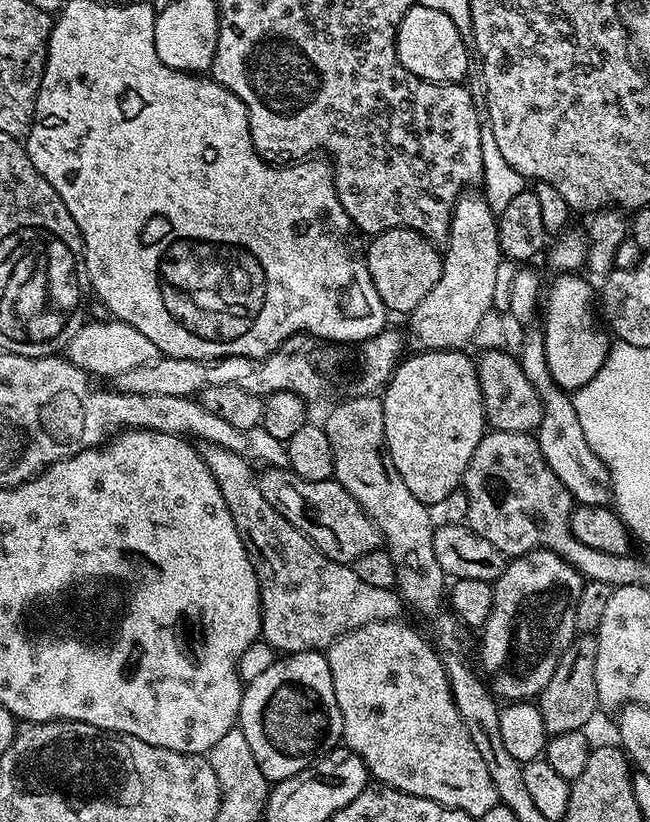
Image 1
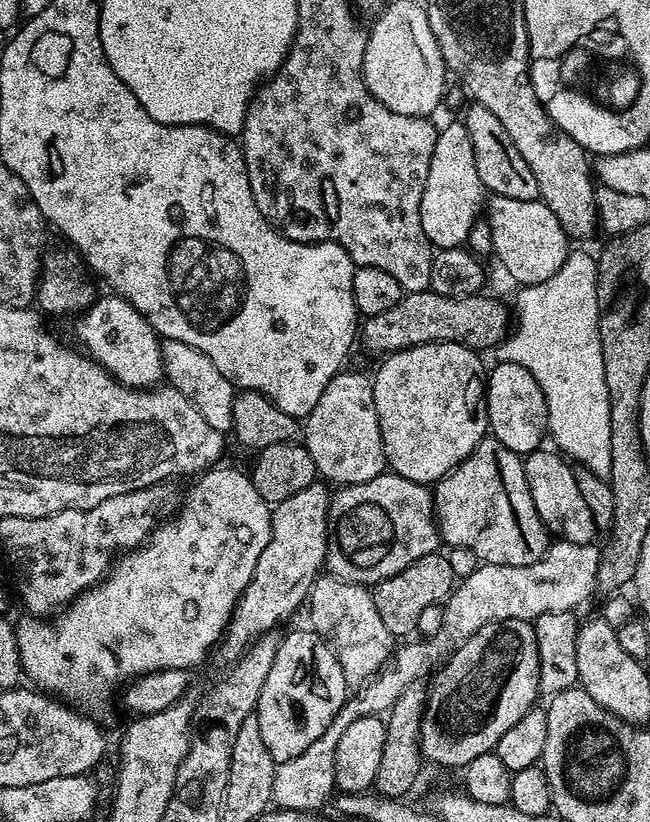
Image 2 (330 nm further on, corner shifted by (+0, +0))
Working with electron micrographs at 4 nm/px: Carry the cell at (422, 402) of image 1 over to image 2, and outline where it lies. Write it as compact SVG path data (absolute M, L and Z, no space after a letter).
M419 344L383 357L384 365L374 372L374 406L382 430L384 459L396 475L416 484L435 485L450 470L472 454L474 446L489 431L485 400L486 366L473 349L461 344Z

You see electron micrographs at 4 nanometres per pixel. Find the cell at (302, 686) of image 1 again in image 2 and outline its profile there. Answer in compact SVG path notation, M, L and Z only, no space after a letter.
M315 631L292 632L285 635L276 646L274 666L266 674L262 694L256 703L255 716L258 730L262 730L262 742L276 761L298 758L310 742L322 738L322 730L338 714L350 695L350 685L342 674L338 658Z

